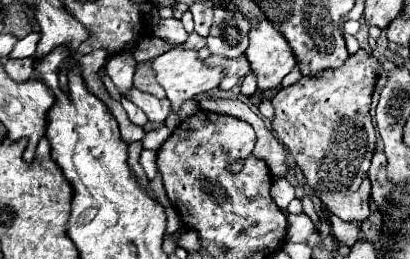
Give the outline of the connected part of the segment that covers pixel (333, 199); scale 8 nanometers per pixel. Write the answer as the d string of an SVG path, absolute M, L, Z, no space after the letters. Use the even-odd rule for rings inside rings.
M358 50L340 68L302 76L296 84L280 88L272 98L272 130L296 160L308 186L326 210L342 220L366 220L370 214L368 166L374 156L376 130L370 118L370 102L382 64L368 50Z

